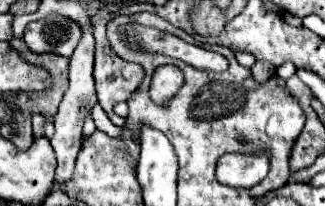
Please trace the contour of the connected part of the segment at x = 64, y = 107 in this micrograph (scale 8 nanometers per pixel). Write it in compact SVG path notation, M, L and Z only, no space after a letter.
M84 28L84 36L78 44L78 48L74 50L72 58L70 58L70 88L66 90L58 112L54 116L54 126L56 132L50 138L50 144L56 152L56 160L58 160L58 168L56 168L56 182L64 182L72 176L74 170L74 160L76 154L80 150L80 140L82 140L82 122L86 112L96 104L96 90L94 90L94 36L88 28Z

